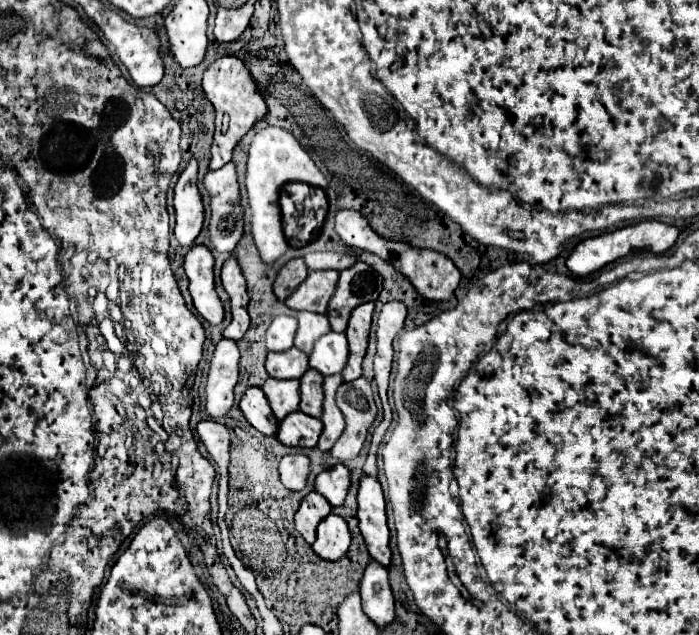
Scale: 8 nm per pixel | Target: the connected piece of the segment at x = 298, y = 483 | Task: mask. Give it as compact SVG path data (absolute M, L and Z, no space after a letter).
M301 453L285 455L279 463L279 475L281 483L291 491L301 491L305 487L307 475L309 475L309 459Z

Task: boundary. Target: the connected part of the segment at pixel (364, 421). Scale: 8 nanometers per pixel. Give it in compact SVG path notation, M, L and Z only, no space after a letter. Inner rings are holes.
M363 377L341 383L337 389L337 407L345 417L345 429L329 453L339 461L349 461L359 455L377 413L371 385Z

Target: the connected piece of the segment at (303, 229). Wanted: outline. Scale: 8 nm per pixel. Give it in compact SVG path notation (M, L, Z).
M285 183L279 193L279 205L289 247L303 247L321 235L329 211L329 201L321 187Z

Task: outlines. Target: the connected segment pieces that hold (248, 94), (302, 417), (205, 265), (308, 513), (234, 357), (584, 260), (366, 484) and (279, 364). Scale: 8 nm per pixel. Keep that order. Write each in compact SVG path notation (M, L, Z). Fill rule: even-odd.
M233 55L219 57L205 69L205 73L203 73L203 91L215 107L215 125L217 125L217 129L215 129L215 139L213 139L213 145L211 145L211 163L209 163L209 169L215 171L215 169L221 169L225 163L231 161L233 147L253 127L253 123L257 123L267 113L267 105L261 97L261 93L257 91L257 85L253 83L253 79L249 75L249 69L243 65L241 59L237 59ZM223 115L229 115L227 131L221 131Z
M295 411L295 413L289 413L279 423L275 437L283 445L289 445L289 447L315 447L319 435L321 435L321 429L323 429L323 425L319 419L309 417L301 411Z
M195 245L185 255L185 273L189 277L189 293L195 309L211 323L223 321L223 305L213 283L213 255L205 245Z
M309 493L301 501L301 505L295 513L295 529L309 545L313 545L313 541L315 541L315 529L317 529L319 521L325 519L329 513L331 513L331 505L319 493Z
M221 339L217 343L215 355L211 359L211 369L207 375L207 403L205 411L211 419L225 417L233 407L233 387L239 377L239 349L231 339Z
M641 221L637 225L629 225L623 229L617 229L613 233L605 233L599 237L591 237L591 239L583 239L575 251L571 253L571 257L567 259L567 267L571 273L579 275L579 277L587 277L599 269L603 269L607 263L613 263L633 251L651 251L651 253L665 253L667 249L671 249L675 245L679 237L679 229L675 225L669 223L661 223L661 221Z
M361 475L359 493L357 493L357 519L361 535L367 543L369 555L381 563L389 565L391 551L389 551L389 527L385 515L385 499L381 491L381 483L375 477Z
M295 347L281 353L269 353L265 367L269 377L273 379L299 379L309 369L307 355L297 351Z

